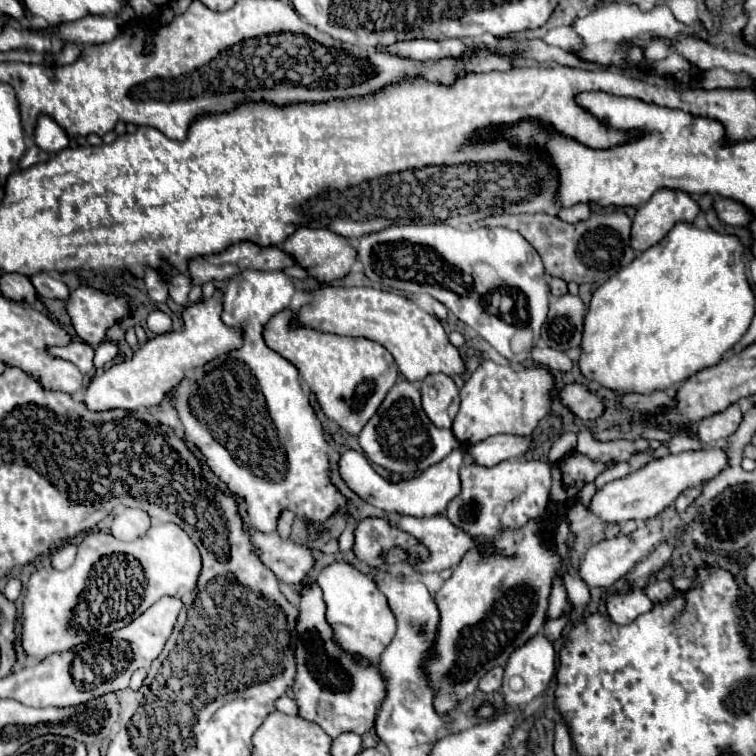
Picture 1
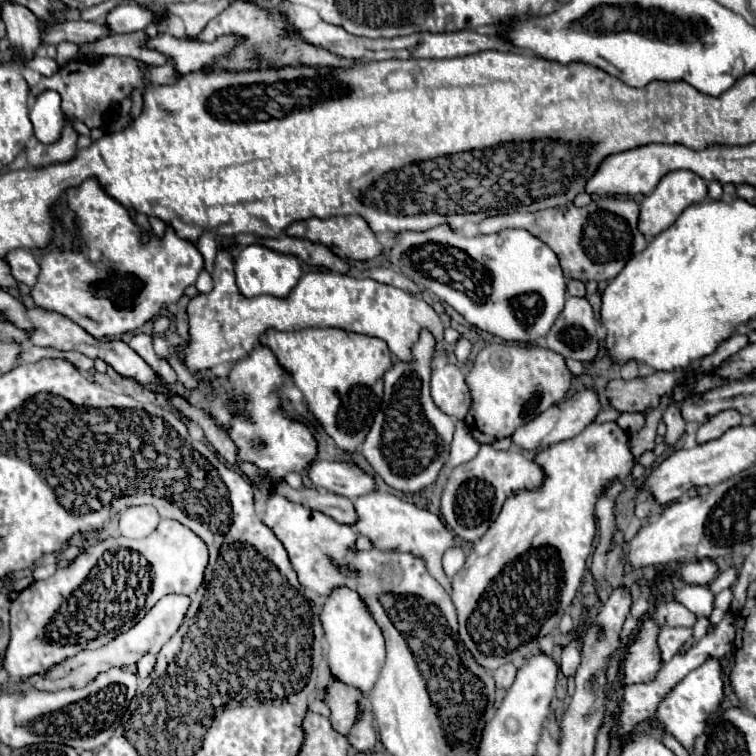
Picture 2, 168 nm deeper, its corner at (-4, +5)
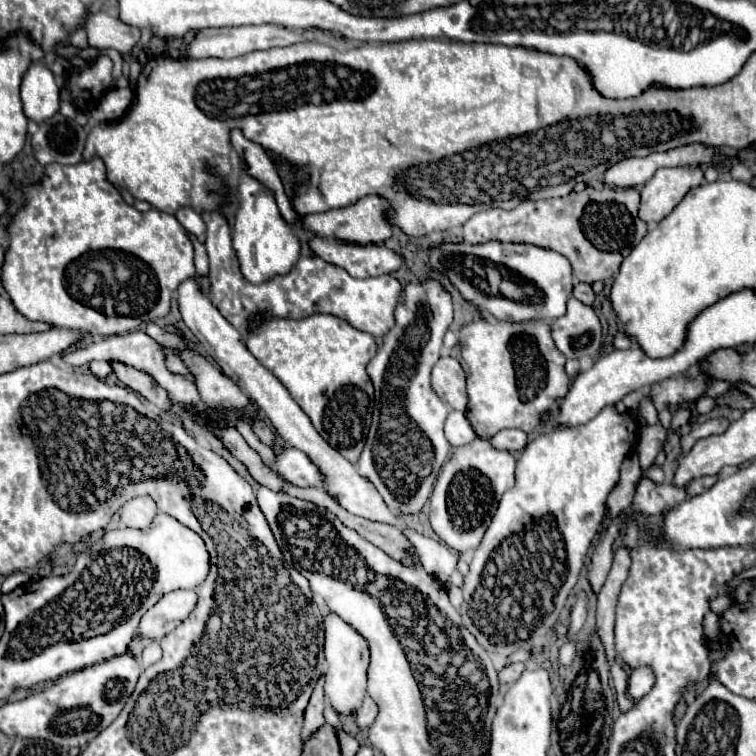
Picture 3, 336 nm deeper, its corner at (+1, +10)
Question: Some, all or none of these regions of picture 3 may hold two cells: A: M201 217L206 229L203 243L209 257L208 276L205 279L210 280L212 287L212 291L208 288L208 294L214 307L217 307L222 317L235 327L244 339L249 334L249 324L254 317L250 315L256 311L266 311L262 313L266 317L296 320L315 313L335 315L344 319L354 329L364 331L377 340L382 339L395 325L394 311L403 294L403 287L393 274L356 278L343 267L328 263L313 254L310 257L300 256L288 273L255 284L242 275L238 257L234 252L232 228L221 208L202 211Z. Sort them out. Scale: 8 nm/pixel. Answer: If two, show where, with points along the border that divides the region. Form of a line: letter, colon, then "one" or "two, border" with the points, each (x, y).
A: one

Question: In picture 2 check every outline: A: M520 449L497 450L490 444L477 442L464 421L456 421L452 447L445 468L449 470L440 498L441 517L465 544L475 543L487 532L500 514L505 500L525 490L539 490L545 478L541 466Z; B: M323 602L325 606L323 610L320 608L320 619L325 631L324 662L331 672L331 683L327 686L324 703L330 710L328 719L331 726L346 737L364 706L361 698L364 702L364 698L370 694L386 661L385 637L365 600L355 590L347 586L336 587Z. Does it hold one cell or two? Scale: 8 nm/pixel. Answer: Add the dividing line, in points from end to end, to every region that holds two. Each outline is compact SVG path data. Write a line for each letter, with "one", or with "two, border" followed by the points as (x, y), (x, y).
A: two, border (480, 445), (473, 457), (466, 462), (453, 466), (449, 470)
B: two, border (331, 675), (345, 684), (357, 688), (365, 696)

